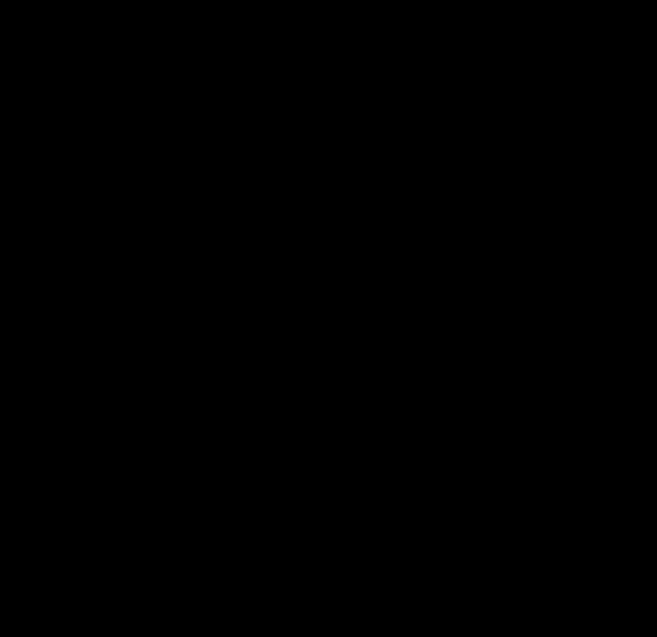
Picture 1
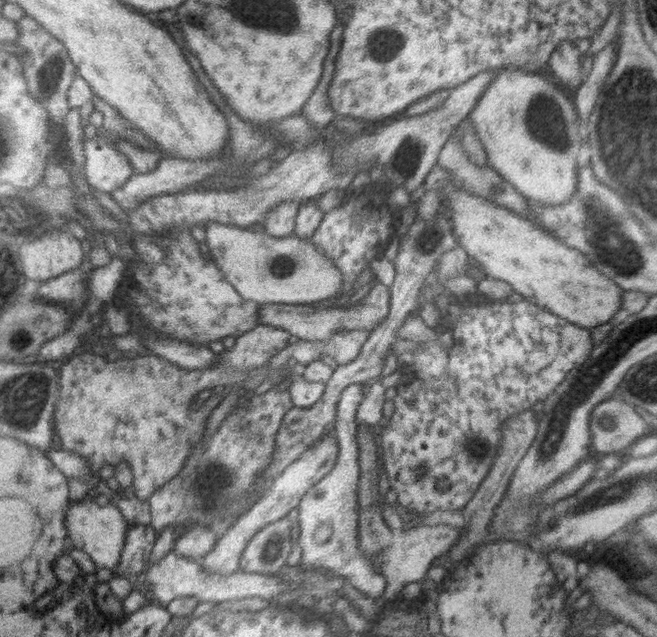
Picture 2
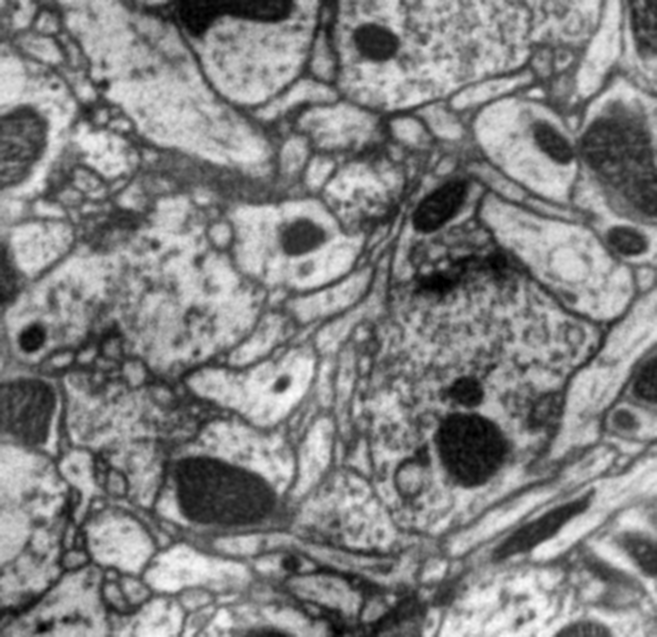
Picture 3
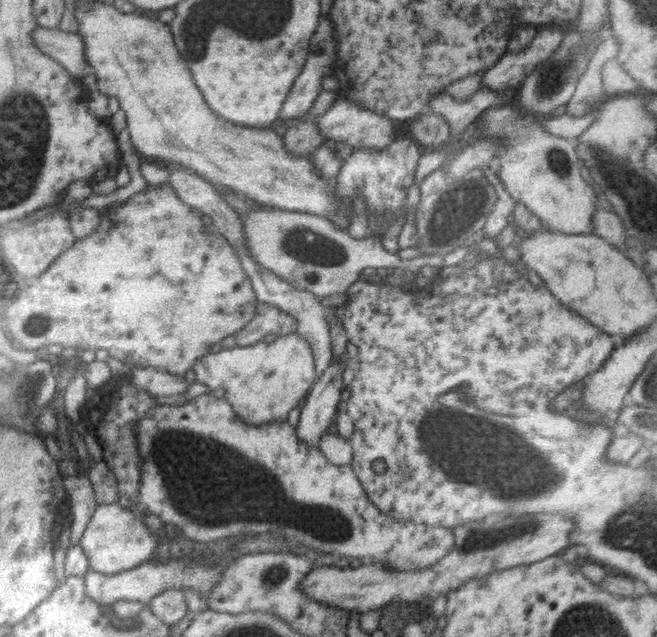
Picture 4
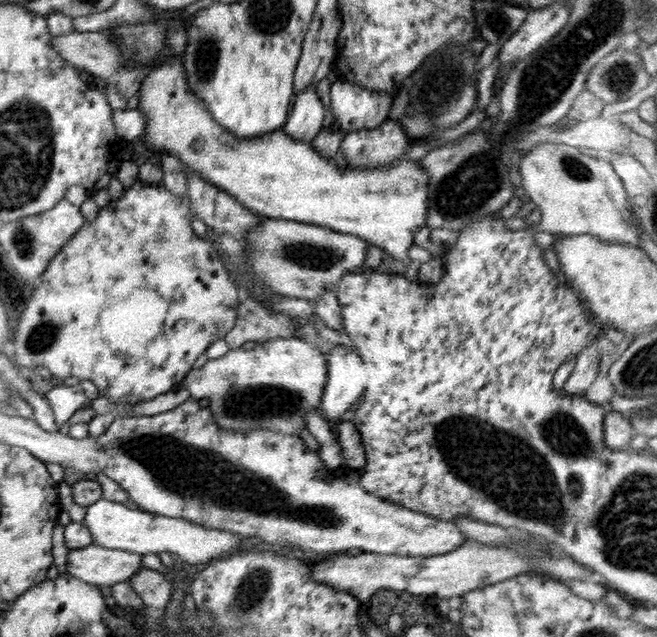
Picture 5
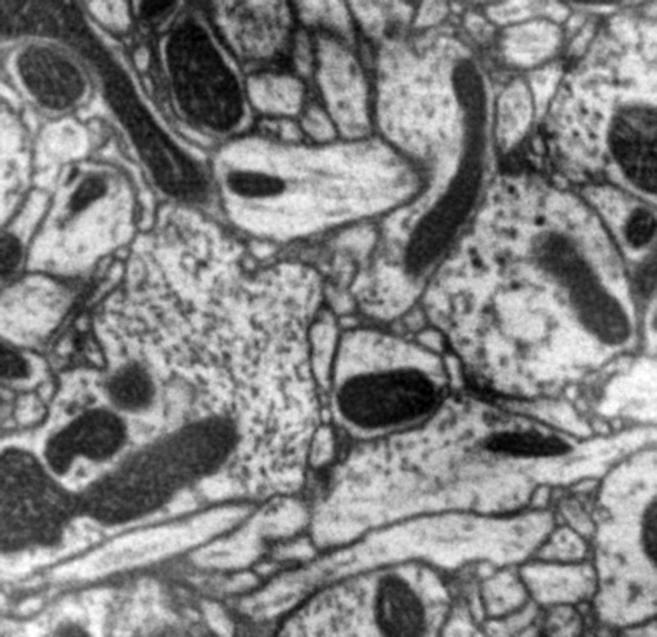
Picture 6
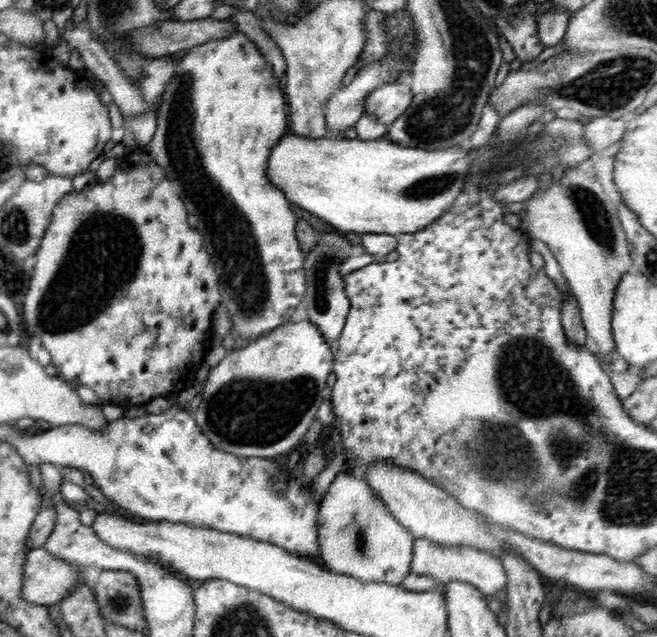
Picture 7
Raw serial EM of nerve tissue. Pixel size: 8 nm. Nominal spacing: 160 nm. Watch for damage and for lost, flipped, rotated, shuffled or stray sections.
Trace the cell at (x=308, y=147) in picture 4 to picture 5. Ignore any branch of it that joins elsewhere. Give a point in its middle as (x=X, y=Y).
(x=306, y=121)

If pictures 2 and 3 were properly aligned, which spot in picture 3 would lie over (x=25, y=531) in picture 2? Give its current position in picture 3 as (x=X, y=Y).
(x=22, y=527)

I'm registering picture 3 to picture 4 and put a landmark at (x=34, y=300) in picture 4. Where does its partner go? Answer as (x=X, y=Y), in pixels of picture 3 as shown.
(x=33, y=297)

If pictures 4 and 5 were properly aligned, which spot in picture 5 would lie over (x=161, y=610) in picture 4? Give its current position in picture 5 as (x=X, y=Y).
(x=155, y=592)

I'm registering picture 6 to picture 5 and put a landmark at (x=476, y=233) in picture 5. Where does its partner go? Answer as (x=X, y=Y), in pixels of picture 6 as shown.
(x=189, y=238)

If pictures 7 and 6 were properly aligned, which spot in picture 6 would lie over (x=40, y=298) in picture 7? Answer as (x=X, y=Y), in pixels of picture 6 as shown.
(x=619, y=299)

